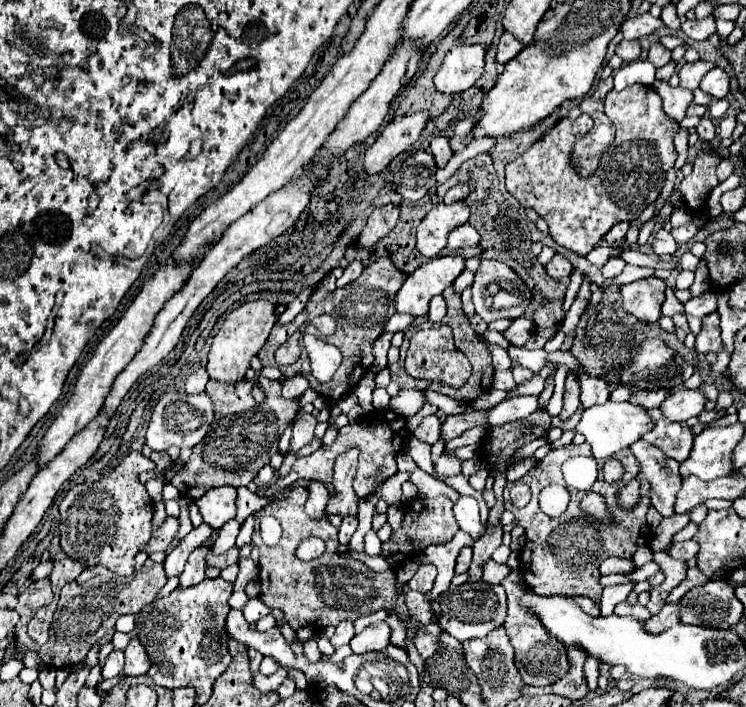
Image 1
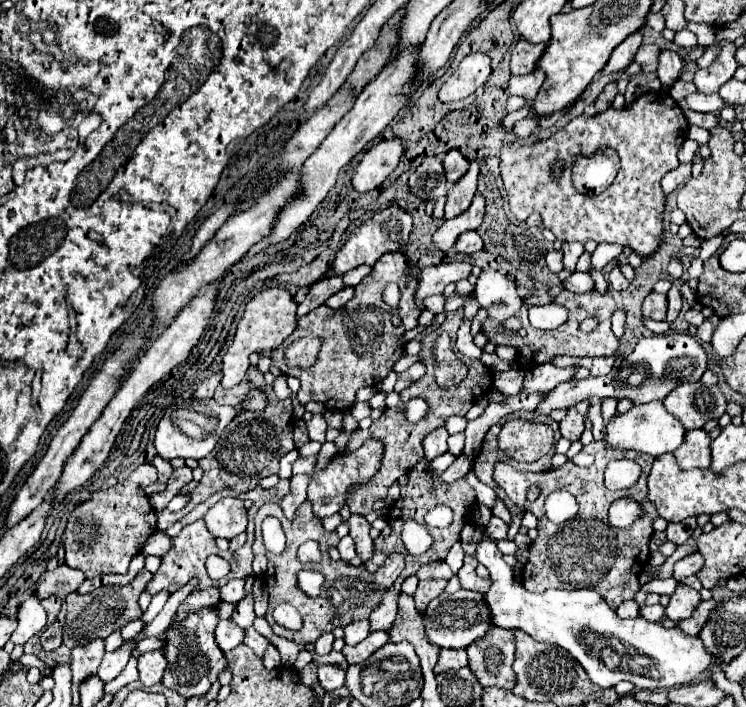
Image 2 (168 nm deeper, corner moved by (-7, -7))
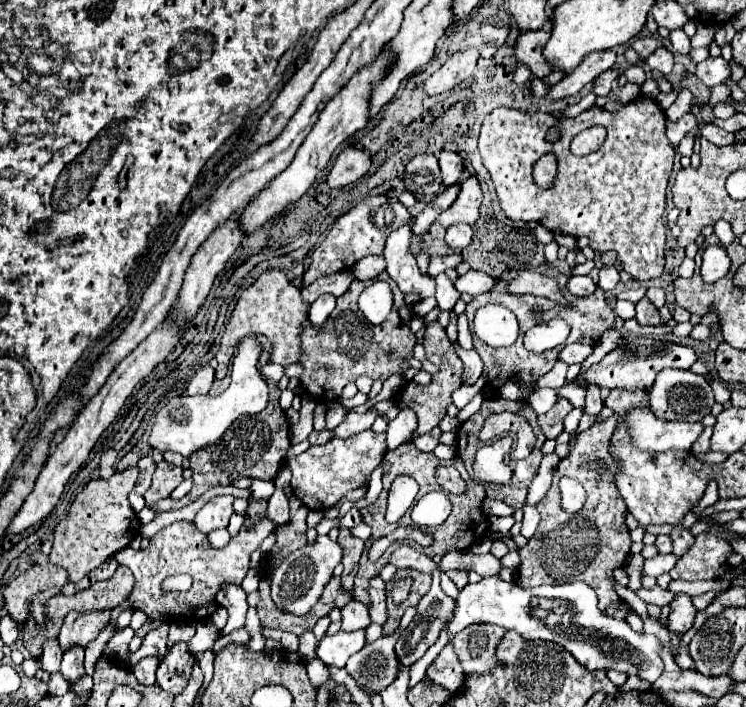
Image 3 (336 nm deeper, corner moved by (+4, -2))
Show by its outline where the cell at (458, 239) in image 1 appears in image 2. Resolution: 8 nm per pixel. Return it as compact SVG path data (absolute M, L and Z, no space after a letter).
M463 232L455 242L455 250L461 254L479 252L483 250L483 238L477 232Z

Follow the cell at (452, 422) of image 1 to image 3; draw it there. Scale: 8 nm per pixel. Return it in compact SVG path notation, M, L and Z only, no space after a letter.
M572 343L572 345L566 345L566 347L558 353L558 361L566 363L566 365L572 365L572 363L582 363L582 361L584 361L590 353L592 353L592 347L590 347L590 345Z

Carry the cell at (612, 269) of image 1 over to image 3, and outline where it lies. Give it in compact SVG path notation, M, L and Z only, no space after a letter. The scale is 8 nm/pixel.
M602 267L600 269L600 281L598 281L600 289L612 291L618 283L620 283L620 275L618 275L618 271L614 267Z

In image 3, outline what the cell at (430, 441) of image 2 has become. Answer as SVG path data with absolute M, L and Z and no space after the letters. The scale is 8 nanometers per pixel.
M434 427L430 433L424 433L420 437L414 439L414 445L420 449L420 451L434 451L436 445L438 445L438 437L440 437L440 427Z

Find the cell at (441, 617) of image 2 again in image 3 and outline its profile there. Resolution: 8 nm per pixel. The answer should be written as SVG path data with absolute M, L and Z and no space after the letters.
M436 575L430 591L416 605L416 617L402 631L396 643L396 653L402 667L416 663L428 651L428 647L436 643L440 631L448 627L448 619L452 619L454 609L456 601L442 591L440 579Z

